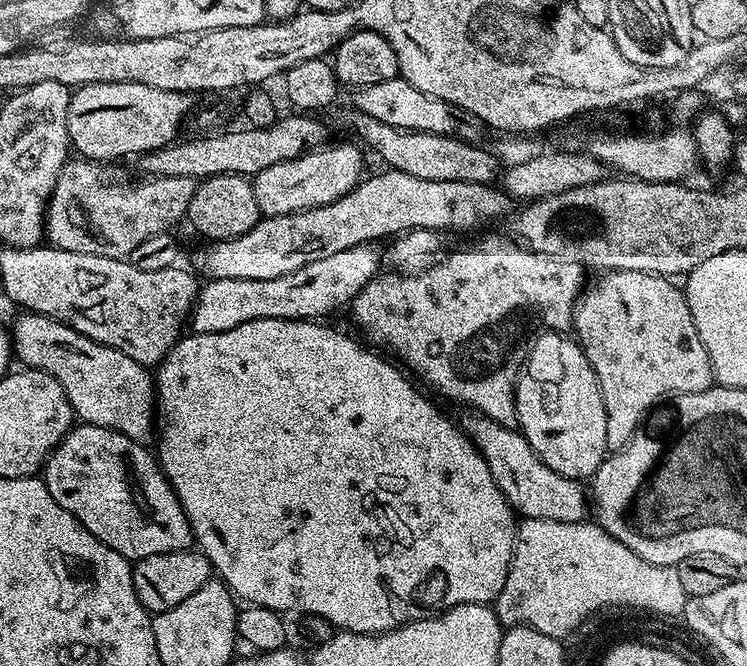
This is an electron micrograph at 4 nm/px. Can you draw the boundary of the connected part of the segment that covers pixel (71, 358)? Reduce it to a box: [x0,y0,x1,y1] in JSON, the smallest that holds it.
[10,312,158,442]

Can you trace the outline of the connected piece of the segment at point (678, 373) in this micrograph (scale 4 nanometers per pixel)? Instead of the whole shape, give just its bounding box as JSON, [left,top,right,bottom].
[574,272,714,450]

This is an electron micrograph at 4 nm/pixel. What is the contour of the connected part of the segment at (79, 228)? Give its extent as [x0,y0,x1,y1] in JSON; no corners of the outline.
[46,158,197,260]

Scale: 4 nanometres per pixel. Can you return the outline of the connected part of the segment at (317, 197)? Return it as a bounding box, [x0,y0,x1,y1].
[251,143,364,217]

